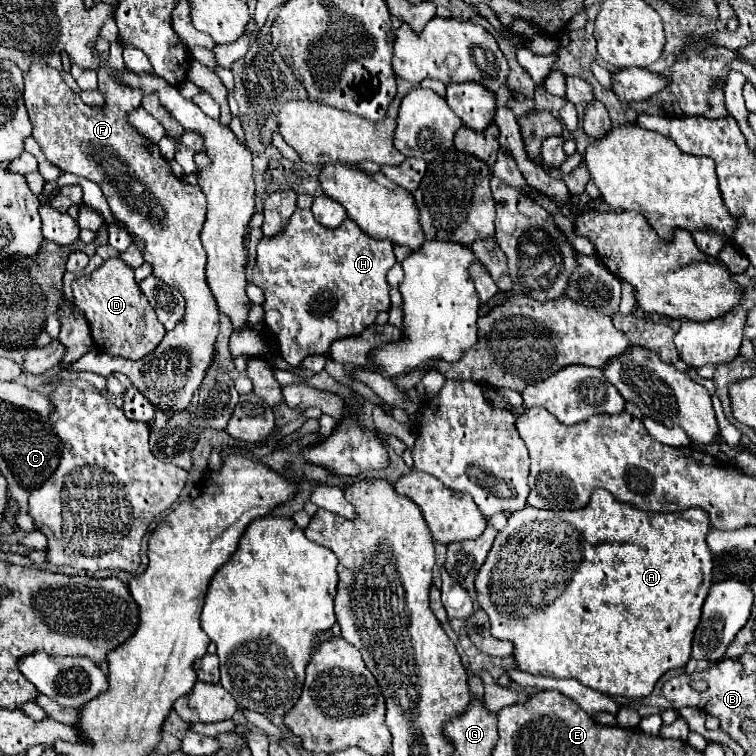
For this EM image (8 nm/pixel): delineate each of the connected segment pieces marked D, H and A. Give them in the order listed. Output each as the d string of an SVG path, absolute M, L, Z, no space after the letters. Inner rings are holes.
M119 257L107 259L93 273L79 275L71 283L71 287L73 301L87 315L91 337L101 351L113 357L125 357L135 361L149 355L165 337L165 329L157 321L157 315L153 313L149 301L143 297L133 277L133 267L129 267Z
M297 209L285 233L271 239L263 237L259 241L257 261L251 275L251 281L263 289L265 323L273 337L277 337L281 357L287 363L297 365L307 355L327 355L329 345L335 339L359 335L373 325L377 315L391 307L389 283L385 277L393 265L395 253L389 239L373 239L365 235L351 219L345 219L341 227L327 229L315 221L311 209Z
M595 489L587 507L579 511L545 511L535 507L525 507L507 519L507 527L497 533L495 543L489 551L485 565L479 569L475 579L477 601L481 609L489 615L491 635L497 639L507 639L515 645L515 661L521 671L531 675L549 675L557 679L577 679L579 683L601 691L605 695L617 697L647 697L657 679L669 671L685 667L691 657L693 631L701 617L701 607L713 585L713 555L705 541L711 531L709 513L701 509L687 509L679 513L649 513L641 511L629 503L617 501L607 489Z

